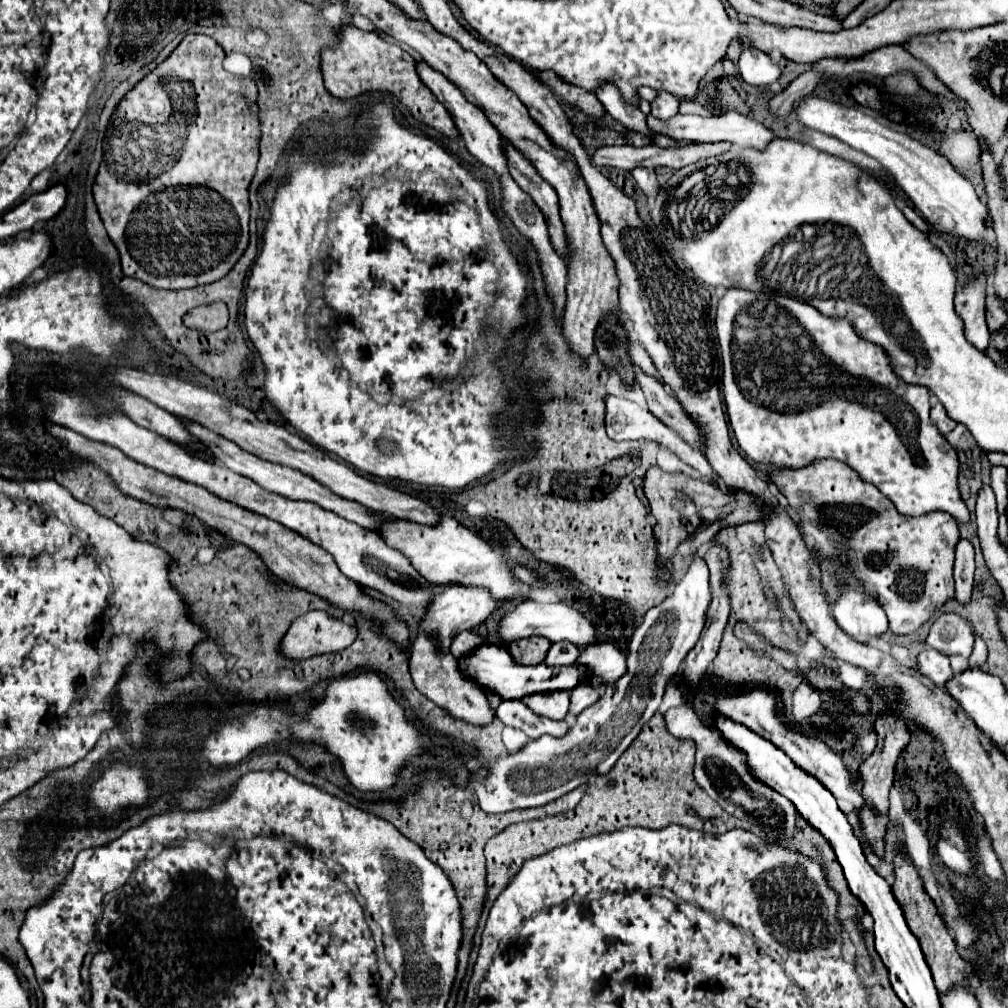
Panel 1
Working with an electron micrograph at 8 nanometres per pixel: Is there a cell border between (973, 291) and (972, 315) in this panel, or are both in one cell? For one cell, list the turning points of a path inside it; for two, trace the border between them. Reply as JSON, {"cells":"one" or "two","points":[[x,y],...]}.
{"cells":"one","points":[[973,303]]}

